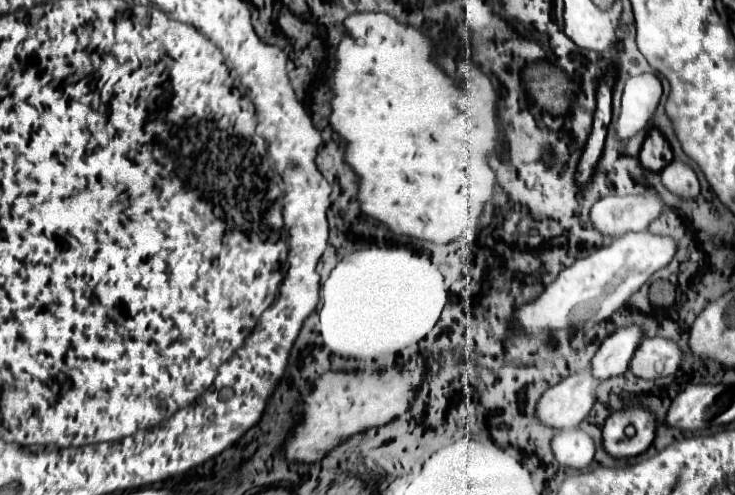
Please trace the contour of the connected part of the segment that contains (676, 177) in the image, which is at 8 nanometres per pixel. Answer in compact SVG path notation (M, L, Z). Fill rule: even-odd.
M673 159L661 171L661 181L671 193L675 193L679 197L697 197L699 195L699 181L697 181L695 171L679 159Z

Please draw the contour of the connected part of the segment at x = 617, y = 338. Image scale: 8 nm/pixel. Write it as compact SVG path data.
M627 325L609 335L591 361L593 375L597 375L597 379L609 379L625 373L643 337L645 331L641 325Z

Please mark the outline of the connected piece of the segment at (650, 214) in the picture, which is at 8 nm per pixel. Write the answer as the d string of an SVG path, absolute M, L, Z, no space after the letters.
M655 189L641 195L603 197L591 209L593 227L605 235L619 237L625 231L643 231L665 209L663 197Z

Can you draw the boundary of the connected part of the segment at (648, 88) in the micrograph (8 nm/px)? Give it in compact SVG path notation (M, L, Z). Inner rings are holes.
M641 73L627 79L623 87L623 101L621 101L621 115L617 119L617 139L627 143L637 131L649 125L653 111L661 99L661 81L653 73Z

